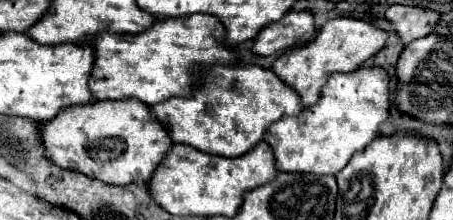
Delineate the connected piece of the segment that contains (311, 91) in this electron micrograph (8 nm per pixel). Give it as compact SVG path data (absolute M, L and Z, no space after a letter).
M349 17L333 19L321 27L321 31L317 33L317 37L311 43L283 53L273 63L271 69L275 75L279 75L279 79L283 79L289 87L293 87L301 95L301 101L307 107L311 107L313 103L317 103L321 89L331 73L339 73L339 71L349 73L349 71L359 69L361 63L365 63L367 59L371 59L377 51L381 51L385 47L387 37L389 37L387 31L377 29L371 23L365 23L359 19L349 19Z

